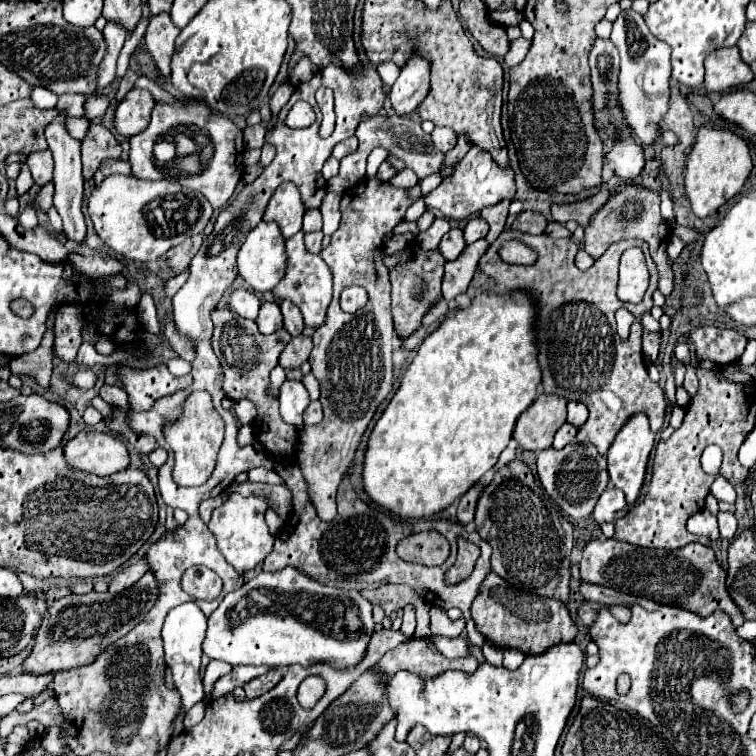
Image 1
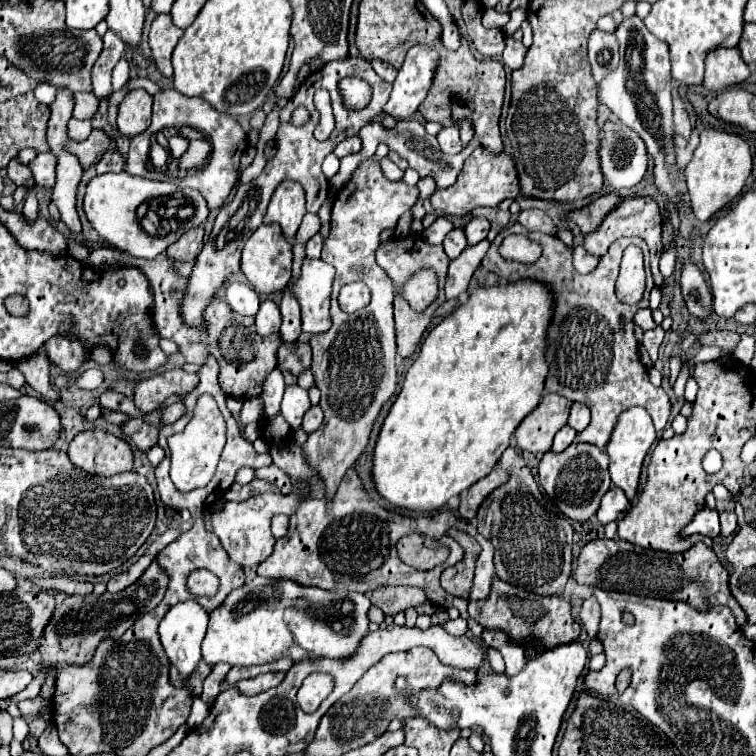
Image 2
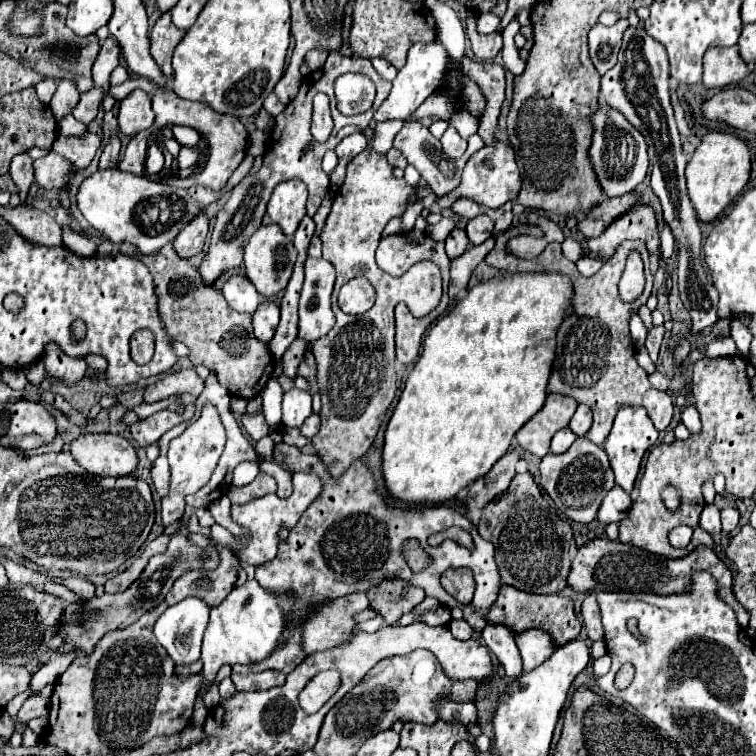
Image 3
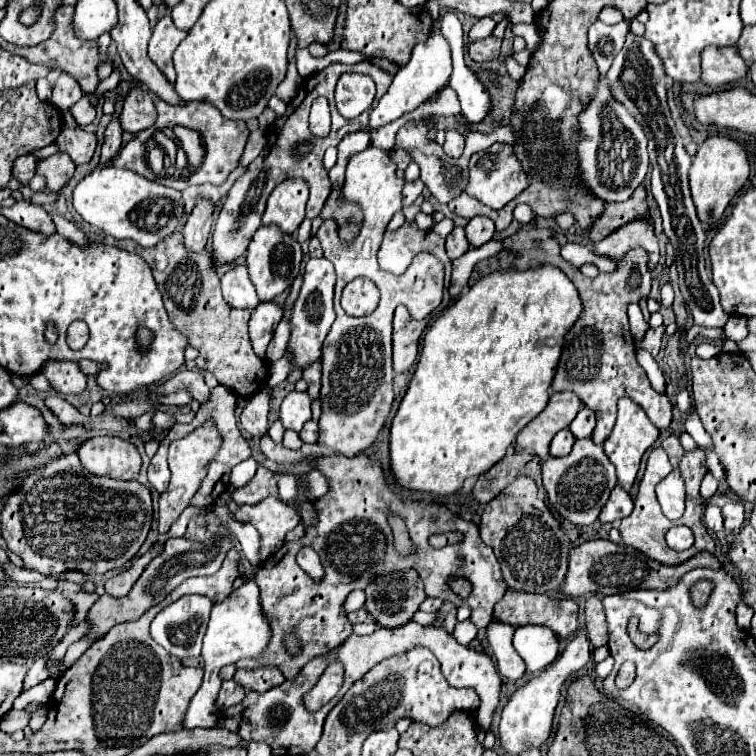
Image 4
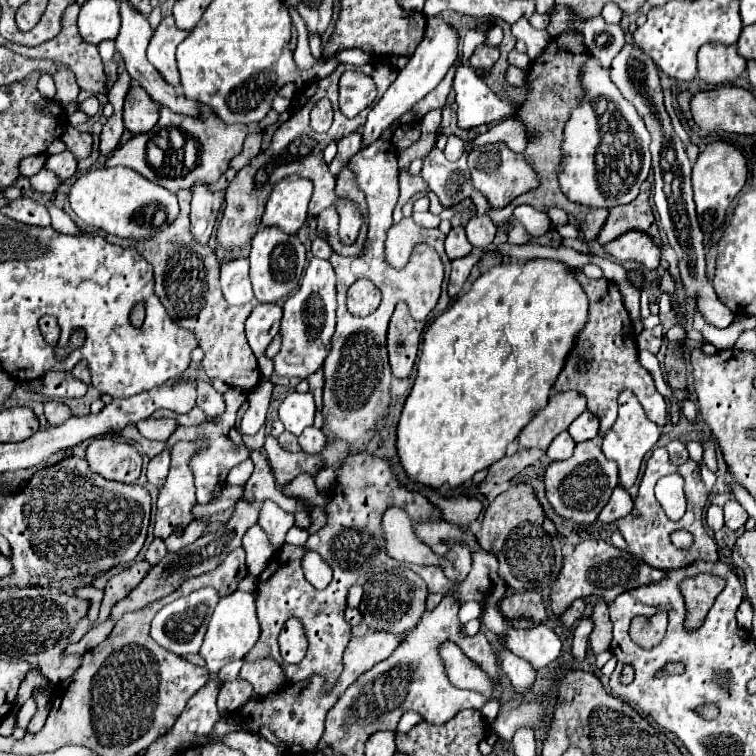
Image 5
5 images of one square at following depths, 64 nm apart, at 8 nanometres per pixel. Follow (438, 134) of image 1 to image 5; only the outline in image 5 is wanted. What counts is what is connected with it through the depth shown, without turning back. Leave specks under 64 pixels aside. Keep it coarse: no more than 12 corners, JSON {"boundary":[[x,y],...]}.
{"boundary":[[448,136],[444,154],[448,160],[458,160],[464,152],[464,140]]}

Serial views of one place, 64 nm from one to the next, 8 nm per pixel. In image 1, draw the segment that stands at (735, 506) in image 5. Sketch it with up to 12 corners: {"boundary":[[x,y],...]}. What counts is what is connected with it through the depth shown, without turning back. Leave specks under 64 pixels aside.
{"boundary":[[718,512],[720,536],[730,540],[736,534],[732,512]]}

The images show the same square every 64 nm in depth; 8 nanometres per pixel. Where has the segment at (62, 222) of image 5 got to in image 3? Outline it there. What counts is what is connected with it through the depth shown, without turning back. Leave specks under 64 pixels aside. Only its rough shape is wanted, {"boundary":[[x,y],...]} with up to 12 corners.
{"boundary":[[62,228],[64,246],[78,256],[94,256],[94,240]]}

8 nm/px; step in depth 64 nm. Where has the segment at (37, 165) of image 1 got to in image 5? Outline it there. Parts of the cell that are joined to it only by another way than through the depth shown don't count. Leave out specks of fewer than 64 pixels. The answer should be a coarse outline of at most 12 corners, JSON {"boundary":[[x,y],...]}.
{"boundary":[[72,152],[48,156],[44,168],[62,180],[76,172]]}

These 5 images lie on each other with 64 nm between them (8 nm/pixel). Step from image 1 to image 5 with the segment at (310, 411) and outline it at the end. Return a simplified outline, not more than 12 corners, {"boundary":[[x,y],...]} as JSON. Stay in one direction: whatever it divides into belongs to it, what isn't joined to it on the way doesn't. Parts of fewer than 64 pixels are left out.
{"boundary":[[315,426],[298,436],[302,450],[316,454],[328,444]]}

